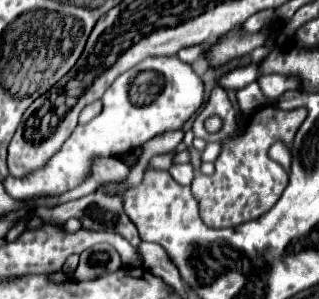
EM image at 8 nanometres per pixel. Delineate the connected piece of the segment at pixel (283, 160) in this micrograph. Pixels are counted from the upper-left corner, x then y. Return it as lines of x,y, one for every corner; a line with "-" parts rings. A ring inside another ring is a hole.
278,140
278,142
270,148
270,158
276,160
278,164
282,164
284,170
290,168
290,150
288,150
288,146
286,146
282,140

